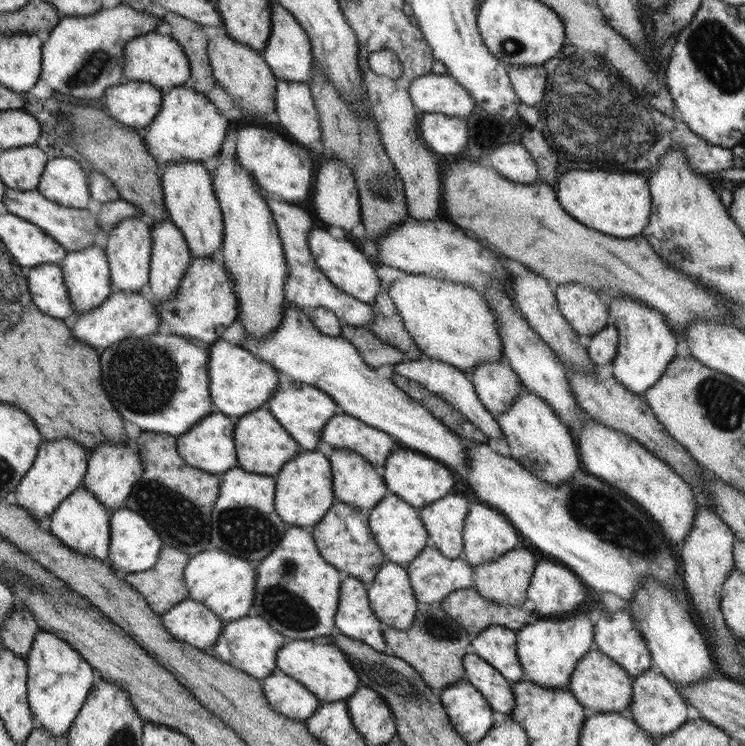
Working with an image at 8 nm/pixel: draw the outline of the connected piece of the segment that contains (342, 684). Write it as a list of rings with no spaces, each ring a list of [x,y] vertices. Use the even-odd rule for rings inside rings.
[[[288,639],[286,644],[278,652],[276,661],[277,669],[295,678],[300,685],[308,688],[321,704],[334,703],[347,700],[356,695],[359,690],[359,673],[355,667],[348,662],[346,654],[333,644],[321,644],[316,639],[292,640]]]

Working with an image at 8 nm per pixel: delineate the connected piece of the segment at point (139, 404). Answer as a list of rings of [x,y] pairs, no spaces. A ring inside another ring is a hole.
[[[174,334],[124,339],[99,354],[102,386],[108,386],[120,414],[142,431],[180,437],[215,411],[209,391],[209,356],[209,346]]]

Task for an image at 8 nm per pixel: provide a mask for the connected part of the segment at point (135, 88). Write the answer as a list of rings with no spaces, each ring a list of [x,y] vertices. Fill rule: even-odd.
[[[124,81],[104,91],[104,104],[107,113],[120,124],[141,130],[159,113],[164,92],[149,82]]]

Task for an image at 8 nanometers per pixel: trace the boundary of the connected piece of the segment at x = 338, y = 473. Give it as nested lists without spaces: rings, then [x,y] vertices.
[[[333,449],[330,461],[336,500],[362,511],[374,509],[389,493],[380,469],[357,452]]]

